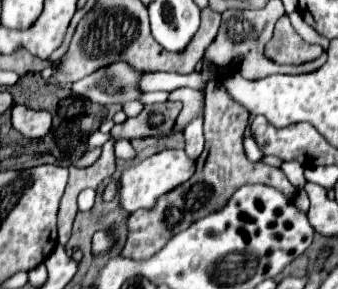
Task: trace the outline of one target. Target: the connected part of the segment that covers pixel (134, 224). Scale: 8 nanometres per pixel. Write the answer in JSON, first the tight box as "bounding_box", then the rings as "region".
{"bounding_box":[121,78,297,260],"region":[[[217,78],[209,82],[207,90],[205,90],[205,152],[207,158],[203,160],[201,166],[201,158],[197,160],[197,172],[193,178],[189,178],[185,184],[177,186],[175,190],[171,190],[169,194],[161,196],[157,206],[153,210],[137,210],[131,214],[129,218],[129,238],[121,250],[121,254],[125,258],[133,258],[133,260],[147,260],[153,254],[157,254],[157,250],[161,250],[165,246],[165,242],[169,242],[169,238],[173,238],[173,234],[179,234],[181,230],[189,228],[191,222],[195,222],[197,218],[205,218],[205,214],[217,212],[221,210],[221,206],[225,206],[225,202],[229,202],[229,198],[235,194],[235,190],[239,186],[245,184],[265,184],[265,186],[273,186],[275,190],[281,190],[281,194],[285,194],[285,198],[289,198],[289,202],[295,200],[297,196],[297,188],[291,186],[291,182],[285,178],[285,174],[277,168],[271,168],[267,164],[251,164],[249,158],[245,158],[245,148],[243,148],[243,136],[245,130],[249,128],[249,112],[241,108],[241,104],[233,102],[233,98],[229,98],[229,92],[225,90],[225,86],[217,84]]]}

